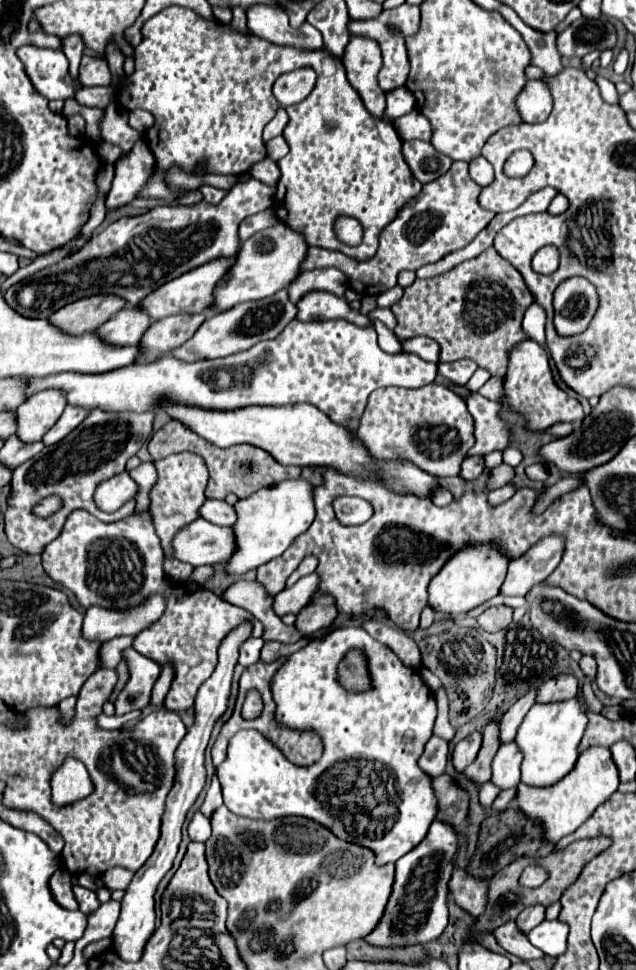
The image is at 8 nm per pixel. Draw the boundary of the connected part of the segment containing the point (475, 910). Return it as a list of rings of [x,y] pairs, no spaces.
[[[455,865],[451,881],[449,881],[449,893],[453,895],[453,901],[465,909],[471,915],[481,915],[487,901],[487,883],[479,881],[471,875],[467,875],[459,865]]]

